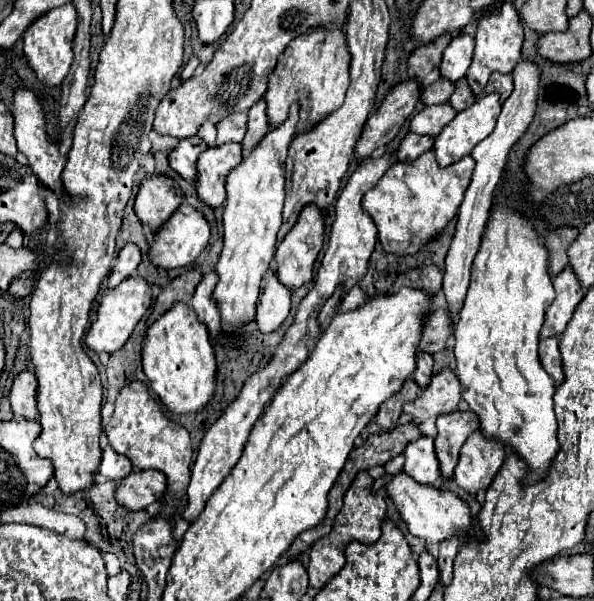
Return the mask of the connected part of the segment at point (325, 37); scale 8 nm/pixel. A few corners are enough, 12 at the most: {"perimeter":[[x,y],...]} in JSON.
{"perimeter":[[339,27],[293,39],[247,113],[243,157],[299,103],[295,135],[343,105]]}

